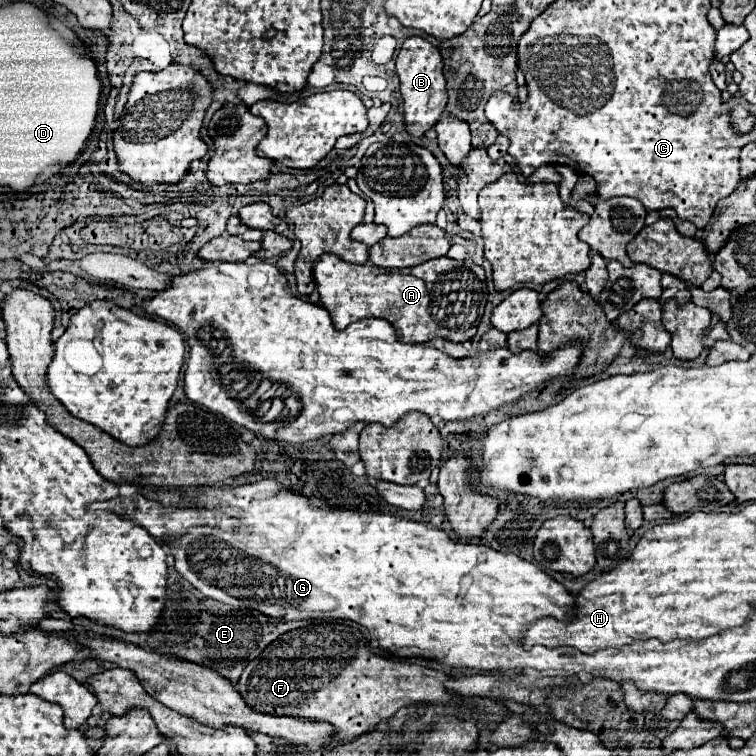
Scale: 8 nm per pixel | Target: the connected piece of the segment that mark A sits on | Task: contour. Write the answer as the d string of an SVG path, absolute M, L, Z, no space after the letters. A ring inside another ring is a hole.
M324 254L314 266L314 278L316 278L316 290L320 294L320 302L328 310L336 330L344 330L348 324L358 322L362 318L384 318L394 326L398 338L406 344L424 344L432 338L444 338L450 342L472 340L482 320L486 298L488 298L486 276L482 266L476 266L472 260L450 260L446 256L434 258L434 262L424 262L414 268L406 268L404 274L404 272L378 268L372 264L362 264L362 266L348 264L334 254Z

